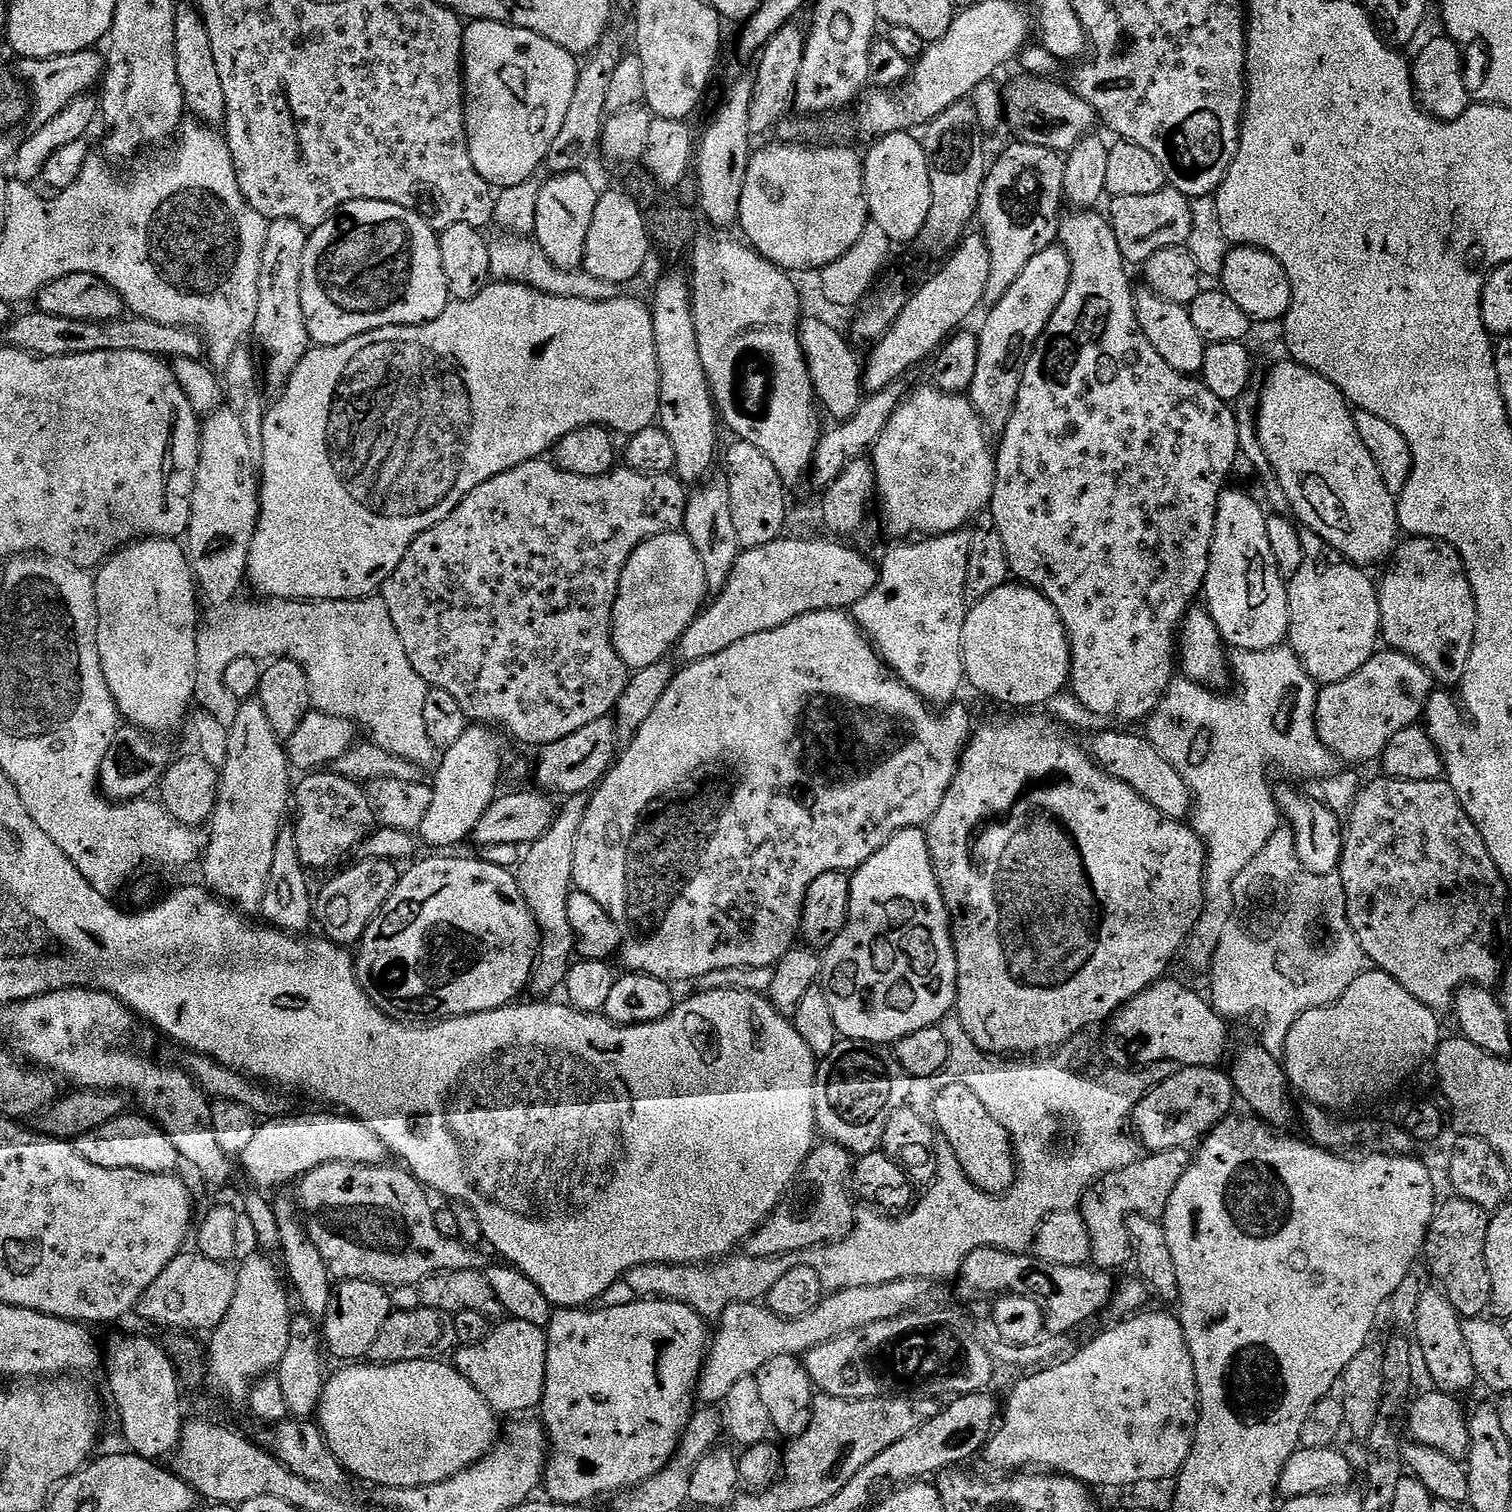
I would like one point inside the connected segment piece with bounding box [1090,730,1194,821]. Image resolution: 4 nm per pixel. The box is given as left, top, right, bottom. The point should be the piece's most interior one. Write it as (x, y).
(1133, 759)

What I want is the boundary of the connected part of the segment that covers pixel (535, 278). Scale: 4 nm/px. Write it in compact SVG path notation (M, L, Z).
M500 234L489 241L488 249L491 277L495 281L526 285L554 297L578 298L584 301L610 301L618 294L617 285L610 281L594 278L583 270L554 266L535 239L529 237L526 239L514 234Z

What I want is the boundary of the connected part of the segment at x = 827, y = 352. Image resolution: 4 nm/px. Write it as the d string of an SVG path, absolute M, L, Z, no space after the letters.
M805 315L800 322L800 345L804 351L804 361L812 379L812 389L816 392L819 407L833 416L833 421L851 420L860 408L862 399L862 364L852 353L853 345L832 324L819 320L816 316Z

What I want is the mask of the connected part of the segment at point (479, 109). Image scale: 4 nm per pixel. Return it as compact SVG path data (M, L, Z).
M474 20L464 29L462 71L464 73L464 125L468 131L468 149L470 158L474 162L474 170L478 170L478 174L482 174L485 182L496 190L518 186L519 183L526 182L547 161L550 142L554 142L554 138L558 138L558 130L562 130L562 121L566 119L570 102L574 98L574 82L580 73L577 57L562 46L558 46L530 30L522 30L509 24L500 24L497 20Z

